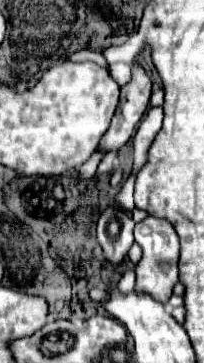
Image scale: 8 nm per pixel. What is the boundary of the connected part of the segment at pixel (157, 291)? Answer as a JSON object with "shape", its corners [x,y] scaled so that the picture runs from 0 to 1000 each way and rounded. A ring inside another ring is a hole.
{"shape":[[[716,598],[657,625],[657,658],[706,691],[686,725],[667,730],[667,796],[686,807],[735,807],[765,829],[814,835],[843,813],[843,791],[873,780],[873,647],[824,609]]]}

